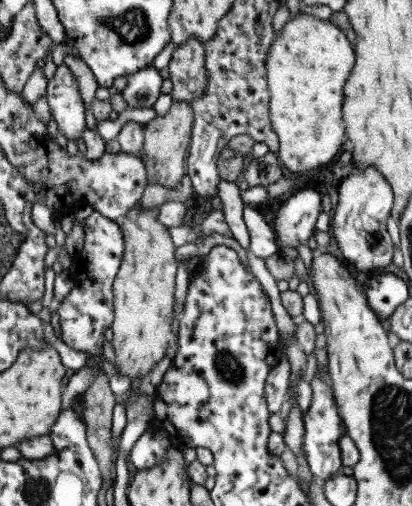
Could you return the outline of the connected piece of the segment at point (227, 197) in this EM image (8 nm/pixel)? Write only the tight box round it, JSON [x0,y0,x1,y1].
[216,179,250,250]

